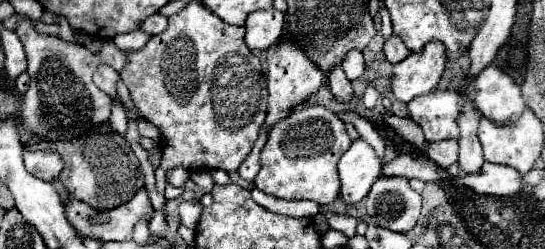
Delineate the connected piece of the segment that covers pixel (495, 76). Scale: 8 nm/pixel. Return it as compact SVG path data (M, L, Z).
M489 65L485 67L479 75L475 77L469 77L469 75L463 75L459 79L449 79L449 91L455 91L459 95L465 95L477 109L483 117L491 119L491 121L497 121L497 123L509 123L509 121L515 121L523 109L525 109L525 101L523 101L523 95L521 95L521 89L515 85L515 81L503 73L501 69L497 69L495 65Z

